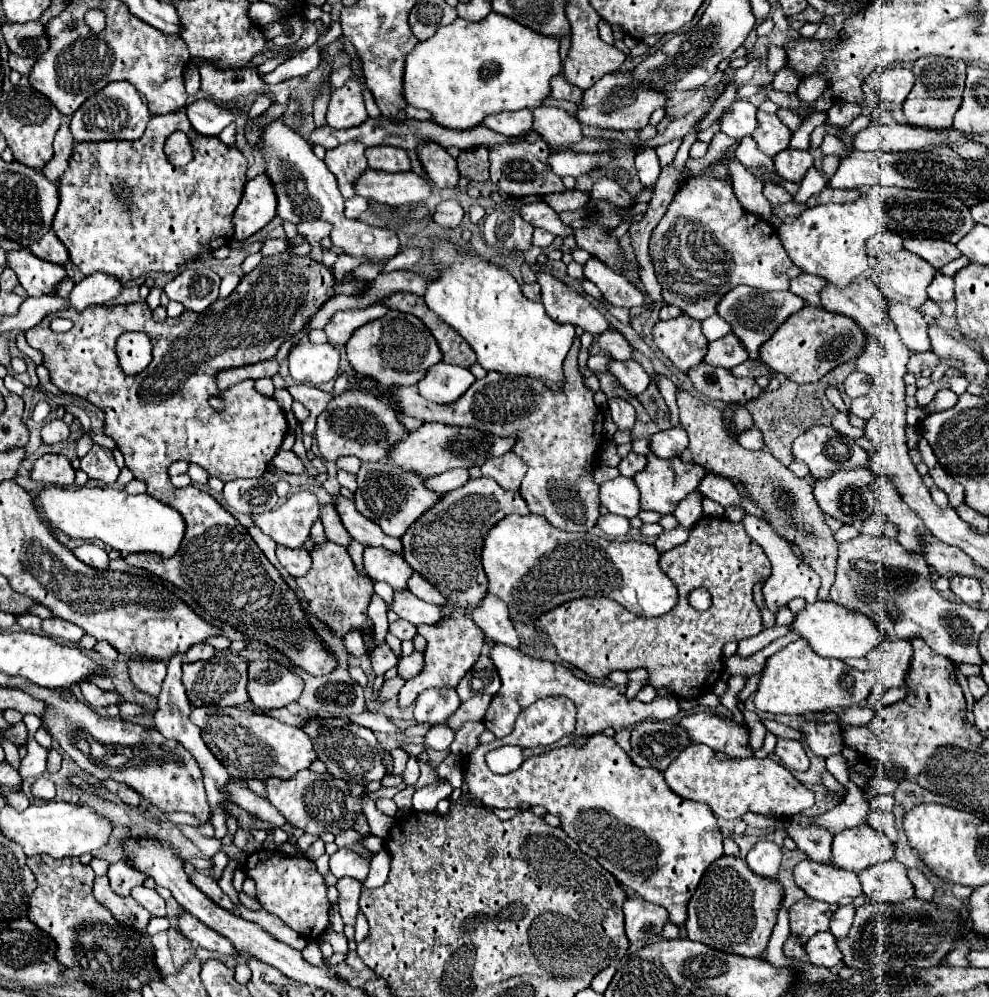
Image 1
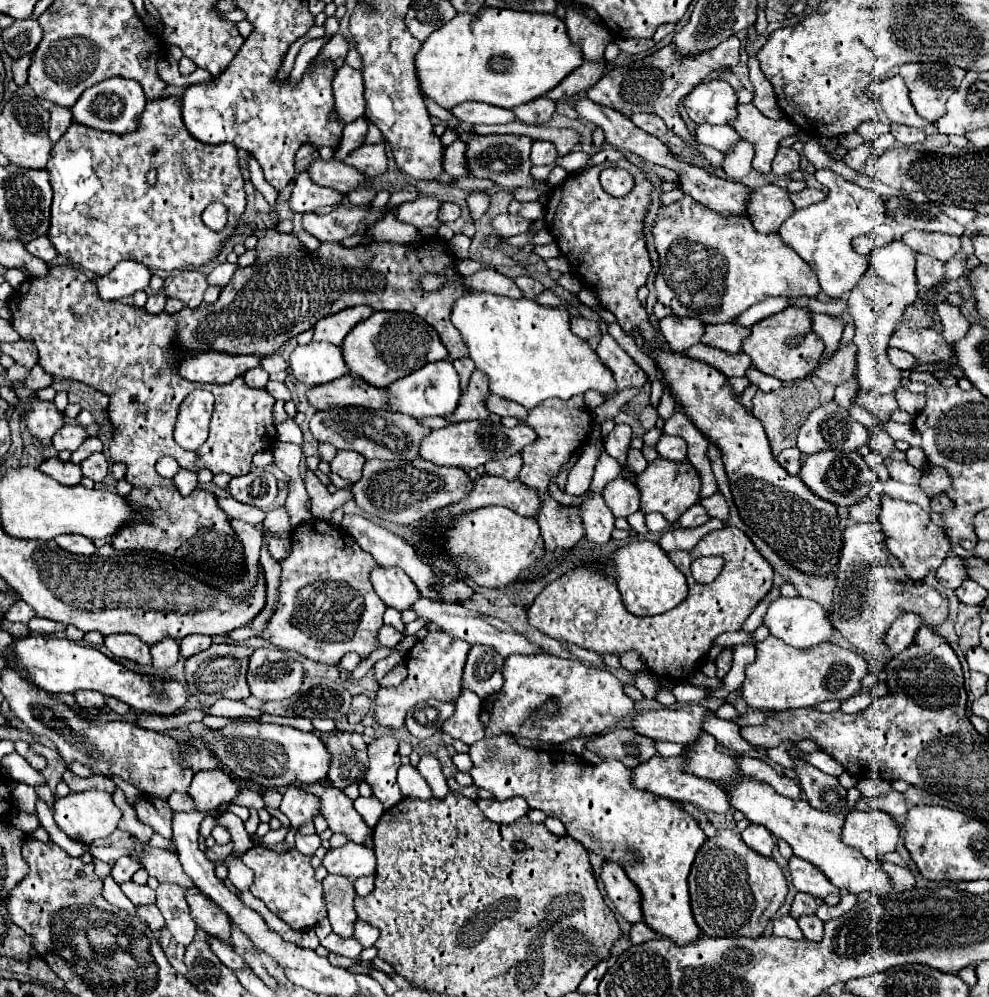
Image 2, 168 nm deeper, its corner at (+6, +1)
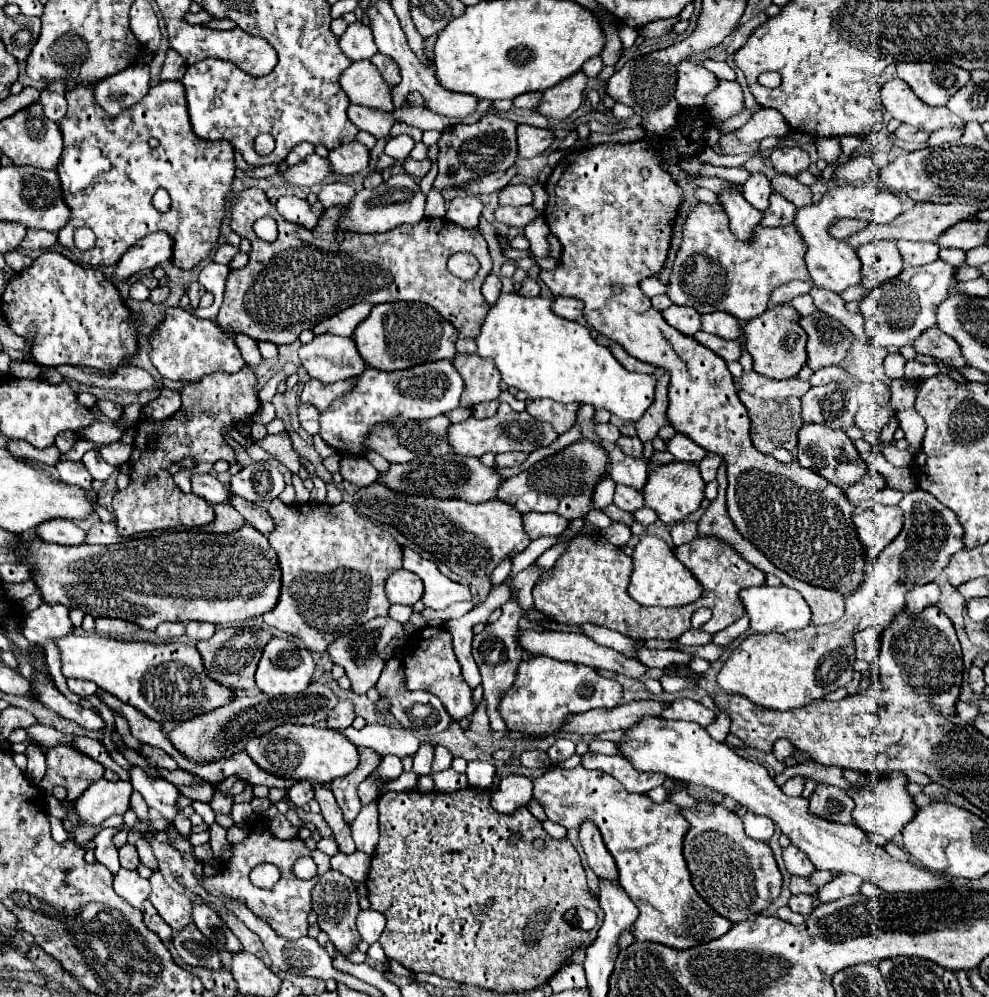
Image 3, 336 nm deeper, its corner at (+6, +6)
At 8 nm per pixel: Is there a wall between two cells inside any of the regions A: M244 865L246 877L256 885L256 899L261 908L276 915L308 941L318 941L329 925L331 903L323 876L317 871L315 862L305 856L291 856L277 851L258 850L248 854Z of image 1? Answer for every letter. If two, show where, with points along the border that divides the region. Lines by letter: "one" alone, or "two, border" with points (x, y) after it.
A: one

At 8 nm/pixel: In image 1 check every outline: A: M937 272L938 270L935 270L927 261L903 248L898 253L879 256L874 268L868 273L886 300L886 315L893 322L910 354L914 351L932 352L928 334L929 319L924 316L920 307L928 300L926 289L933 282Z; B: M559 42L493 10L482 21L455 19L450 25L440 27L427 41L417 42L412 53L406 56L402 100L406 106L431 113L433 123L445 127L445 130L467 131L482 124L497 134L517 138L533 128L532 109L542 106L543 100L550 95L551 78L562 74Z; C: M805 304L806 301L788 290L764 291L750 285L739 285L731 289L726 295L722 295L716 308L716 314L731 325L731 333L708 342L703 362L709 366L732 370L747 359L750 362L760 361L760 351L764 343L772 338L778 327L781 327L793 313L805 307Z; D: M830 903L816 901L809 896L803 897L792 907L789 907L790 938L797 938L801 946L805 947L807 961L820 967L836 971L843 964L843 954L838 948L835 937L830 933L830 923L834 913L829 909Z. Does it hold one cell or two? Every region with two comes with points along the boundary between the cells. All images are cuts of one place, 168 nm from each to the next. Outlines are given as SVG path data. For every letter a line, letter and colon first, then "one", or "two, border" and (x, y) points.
A: two, border (885, 299), (887, 297), (896, 299), (919, 308)
B: two, border (531, 110), (528, 108), (512, 111), (503, 110), (500, 113), (489, 115), (482, 123)
C: two, border (732, 332), (745, 350), (747, 358)
D: two, border (829, 932), (822, 931), (816, 933), (803, 945)

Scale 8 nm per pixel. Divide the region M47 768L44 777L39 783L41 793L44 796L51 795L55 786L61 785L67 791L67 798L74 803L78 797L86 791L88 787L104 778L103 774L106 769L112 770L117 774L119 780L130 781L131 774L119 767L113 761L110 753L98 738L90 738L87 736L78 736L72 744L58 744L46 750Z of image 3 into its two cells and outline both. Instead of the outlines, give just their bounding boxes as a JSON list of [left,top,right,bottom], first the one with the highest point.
[[72,736,130,781],[38,744,104,803]]

